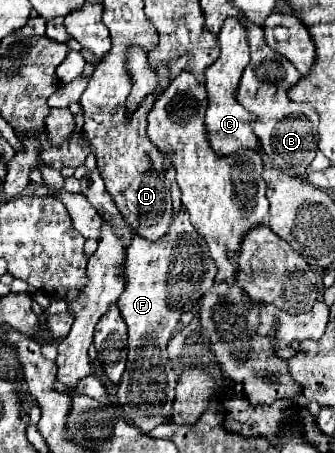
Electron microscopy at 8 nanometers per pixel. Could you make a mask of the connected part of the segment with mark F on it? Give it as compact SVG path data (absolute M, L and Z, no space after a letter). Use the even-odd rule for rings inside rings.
M181 208L181 212L173 216L171 228L163 240L151 242L133 234L131 246L125 252L125 276L127 286L117 306L127 324L129 356L117 388L117 400L129 420L141 432L149 434L173 414L175 384L179 376L173 372L167 356L167 342L181 314L191 310L193 304L213 286L215 264L211 264L203 240L195 236L195 228L191 228L187 220L187 210Z

